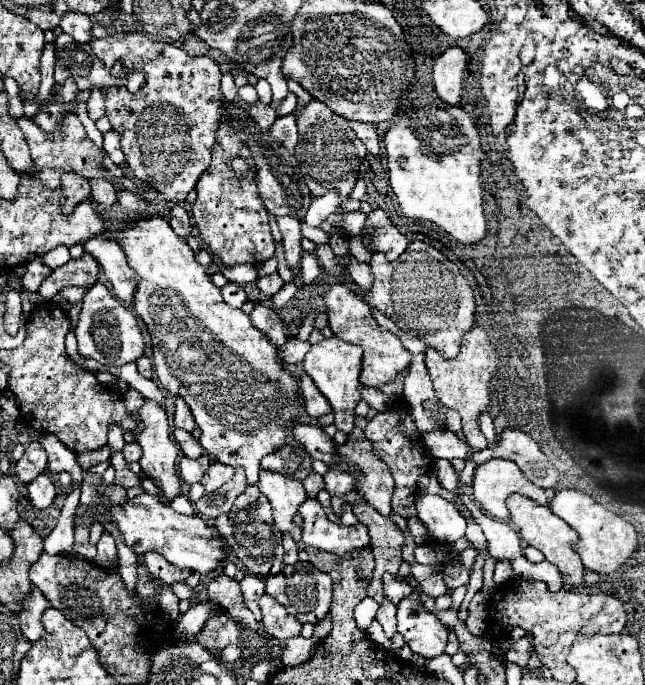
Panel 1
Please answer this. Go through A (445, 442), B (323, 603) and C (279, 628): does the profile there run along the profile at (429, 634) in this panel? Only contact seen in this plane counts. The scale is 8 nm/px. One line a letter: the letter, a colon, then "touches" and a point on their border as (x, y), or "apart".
A: apart
B: apart
C: apart

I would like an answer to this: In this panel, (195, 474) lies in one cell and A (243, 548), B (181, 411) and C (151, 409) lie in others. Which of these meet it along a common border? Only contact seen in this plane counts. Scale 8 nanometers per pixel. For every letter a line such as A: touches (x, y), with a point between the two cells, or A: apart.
A: apart
B: apart
C: touches (177, 472)

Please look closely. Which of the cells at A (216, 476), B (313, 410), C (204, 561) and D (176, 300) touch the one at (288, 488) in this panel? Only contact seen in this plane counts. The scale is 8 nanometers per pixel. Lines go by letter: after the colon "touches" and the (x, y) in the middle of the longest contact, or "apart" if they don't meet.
A: apart
B: apart
C: apart
D: touches (258, 476)

